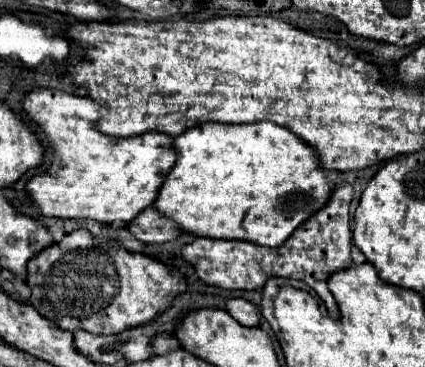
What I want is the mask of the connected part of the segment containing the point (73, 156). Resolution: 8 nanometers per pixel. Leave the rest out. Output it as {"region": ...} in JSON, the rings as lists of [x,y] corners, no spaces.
{"region":[[[33,89],[23,95],[23,109],[27,117],[45,133],[47,141],[53,147],[53,165],[41,179],[31,179],[25,185],[31,201],[41,209],[47,217],[61,219],[93,219],[99,223],[123,221],[129,223],[139,211],[149,207],[157,197],[157,191],[175,163],[175,153],[171,151],[173,137],[165,133],[143,133],[139,137],[107,137],[95,129],[95,121],[101,119],[101,107],[93,103],[89,97],[73,95],[59,89]]]}

